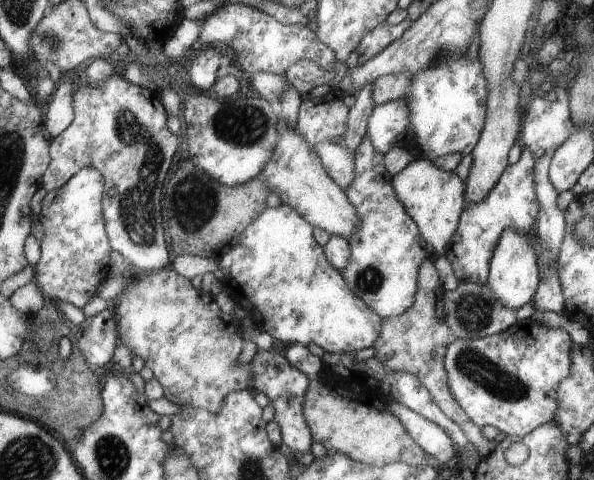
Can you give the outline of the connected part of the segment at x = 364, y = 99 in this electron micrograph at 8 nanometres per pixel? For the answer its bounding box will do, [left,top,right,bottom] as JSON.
[338,83,375,153]

